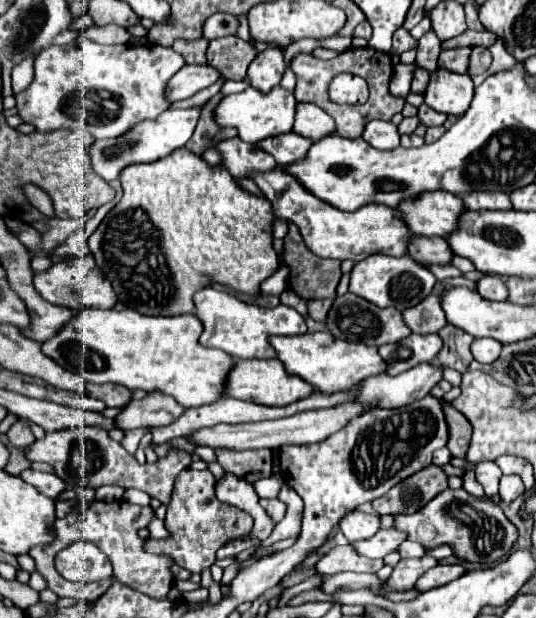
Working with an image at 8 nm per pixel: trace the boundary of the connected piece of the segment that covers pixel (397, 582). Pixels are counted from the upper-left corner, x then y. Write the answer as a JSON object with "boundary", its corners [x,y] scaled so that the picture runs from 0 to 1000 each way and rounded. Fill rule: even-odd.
{"boundary":[[[808,900],[756,903],[733,919],[729,935],[722,939],[722,951],[771,951],[778,935],[815,913],[819,913],[819,906]]]}

